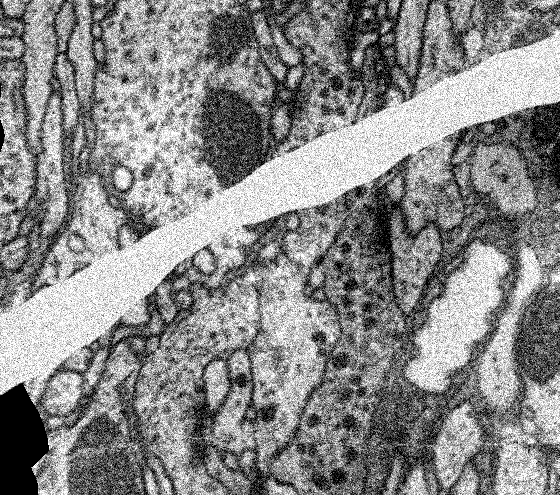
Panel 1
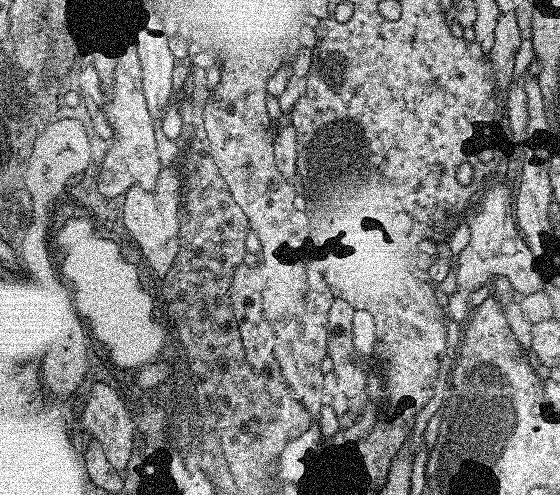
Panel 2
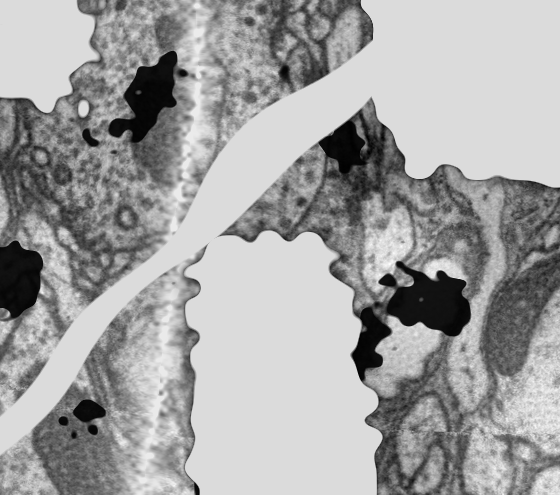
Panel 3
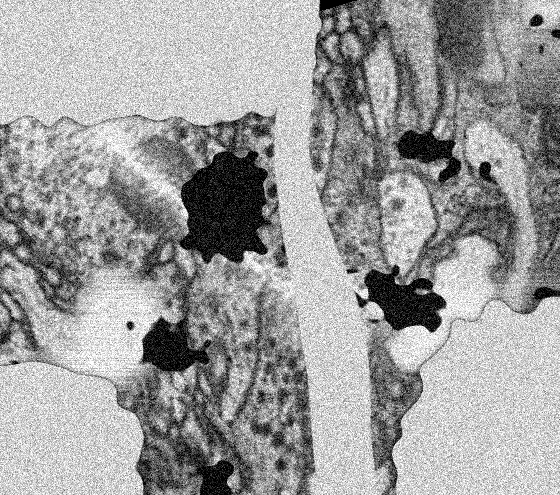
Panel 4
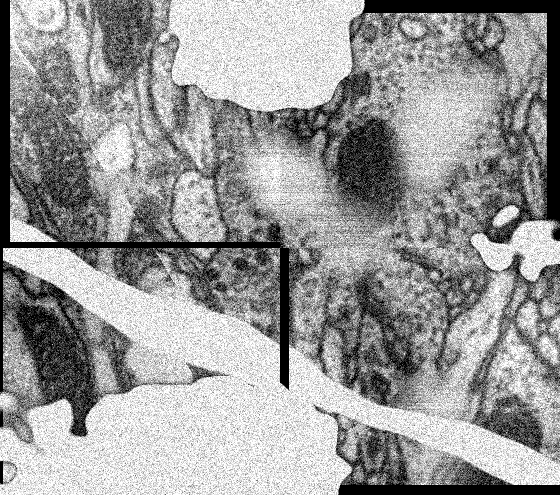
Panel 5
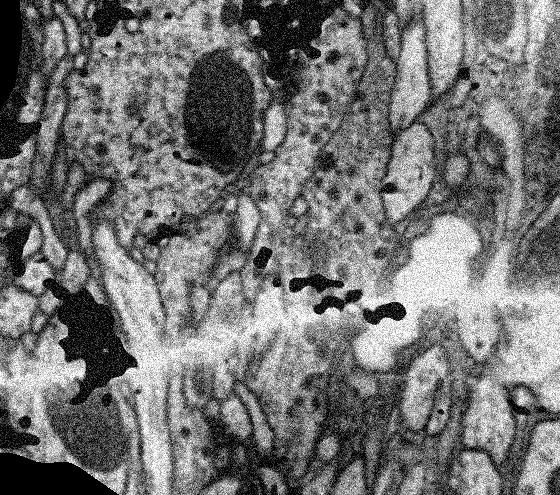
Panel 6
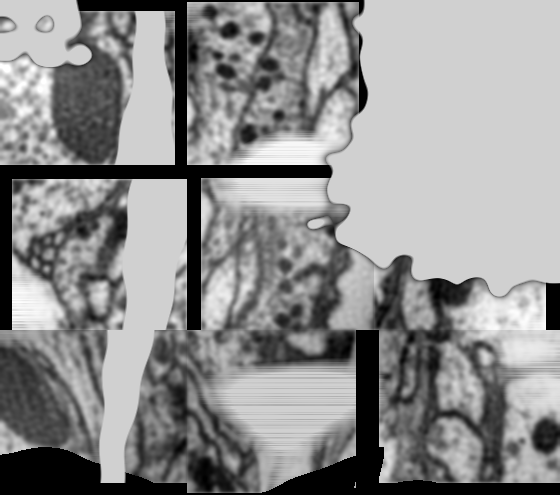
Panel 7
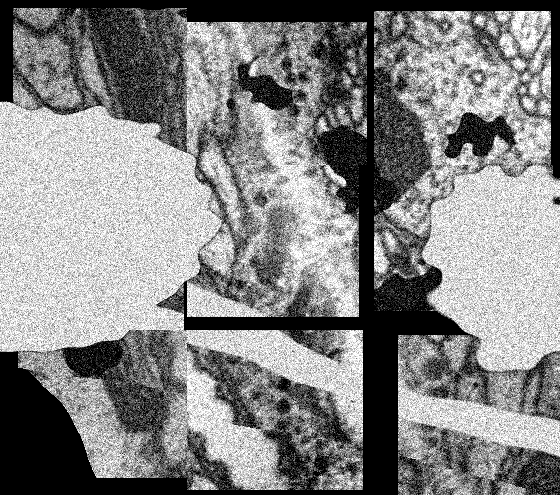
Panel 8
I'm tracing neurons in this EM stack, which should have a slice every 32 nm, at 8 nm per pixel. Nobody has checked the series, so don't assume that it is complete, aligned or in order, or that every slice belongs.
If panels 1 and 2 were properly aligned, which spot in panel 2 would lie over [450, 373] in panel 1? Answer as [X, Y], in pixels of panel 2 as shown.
[115, 348]

